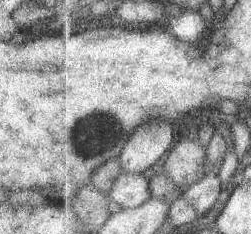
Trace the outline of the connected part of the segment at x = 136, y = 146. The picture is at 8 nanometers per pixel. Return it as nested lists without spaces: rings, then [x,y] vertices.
[[[162,119],[148,121],[132,135],[124,148],[121,155],[123,171],[143,174],[154,167],[177,142],[174,127],[170,123]]]

